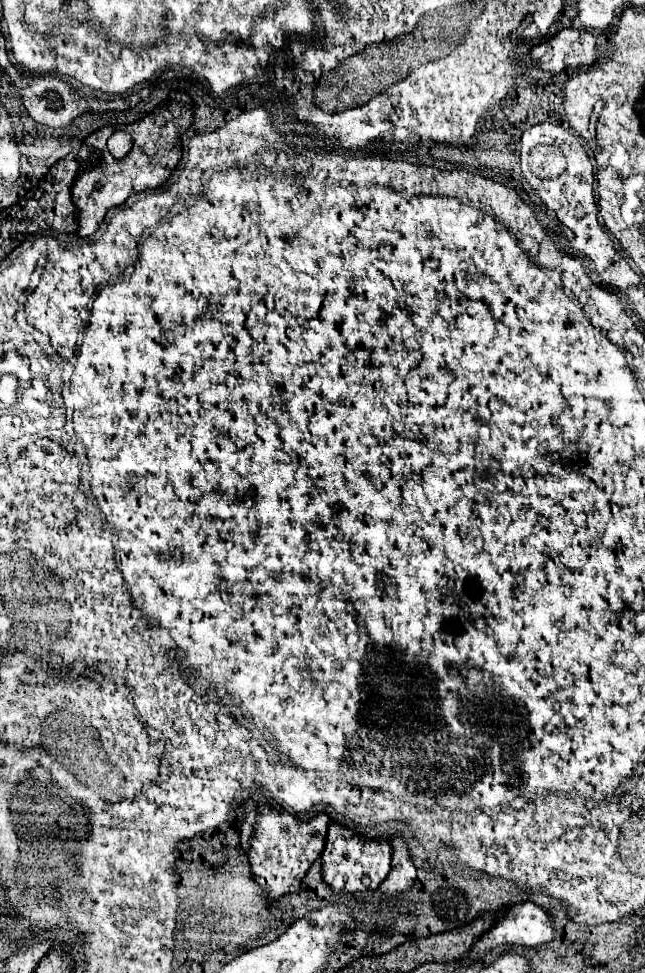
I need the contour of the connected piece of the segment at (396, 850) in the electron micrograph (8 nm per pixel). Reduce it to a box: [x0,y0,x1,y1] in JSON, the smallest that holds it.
[379,838,415,896]

